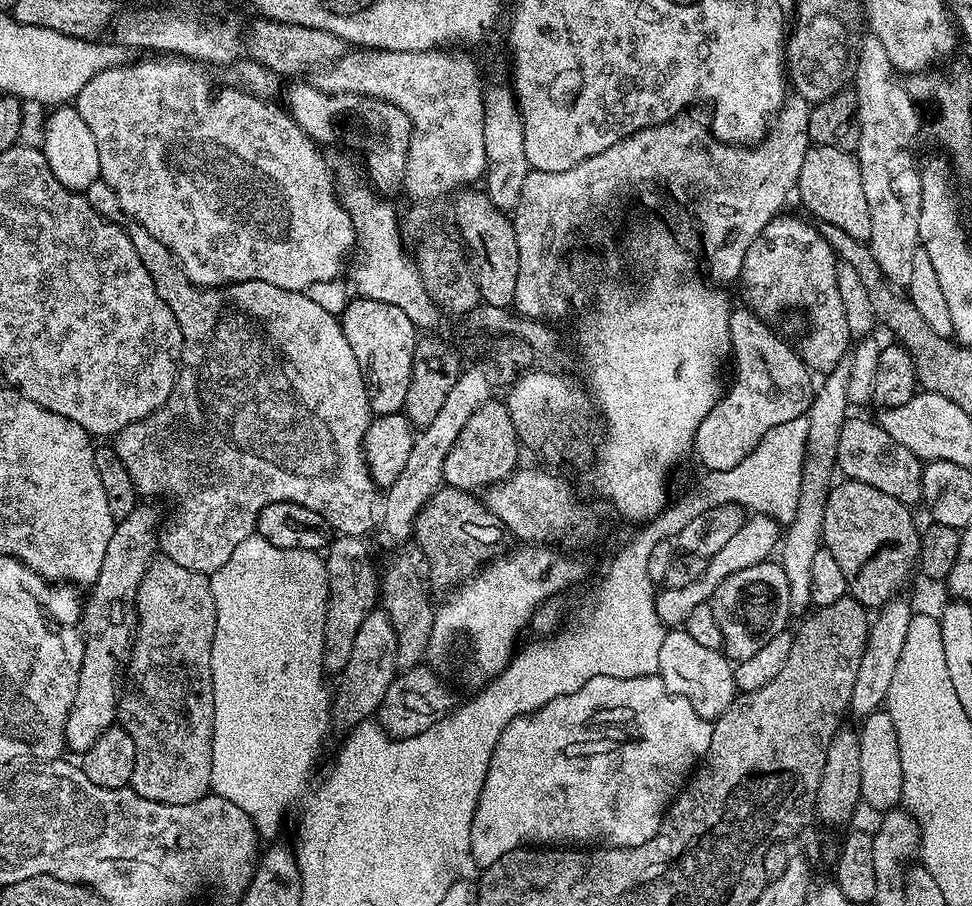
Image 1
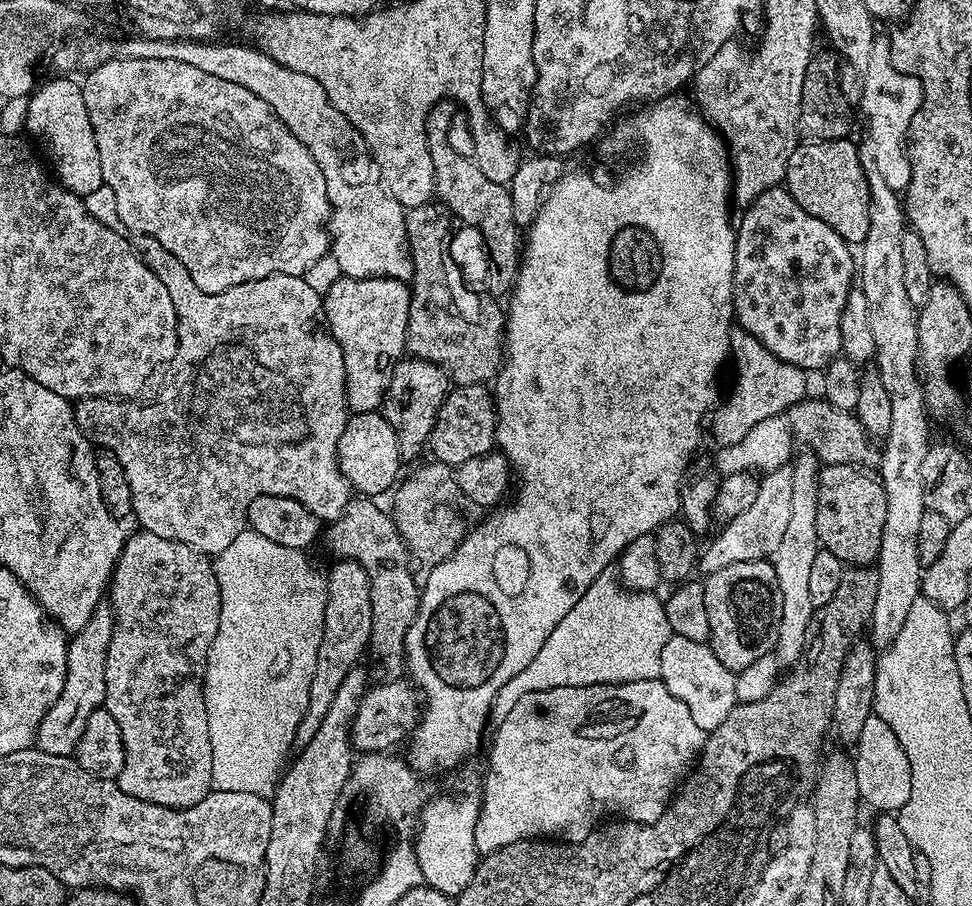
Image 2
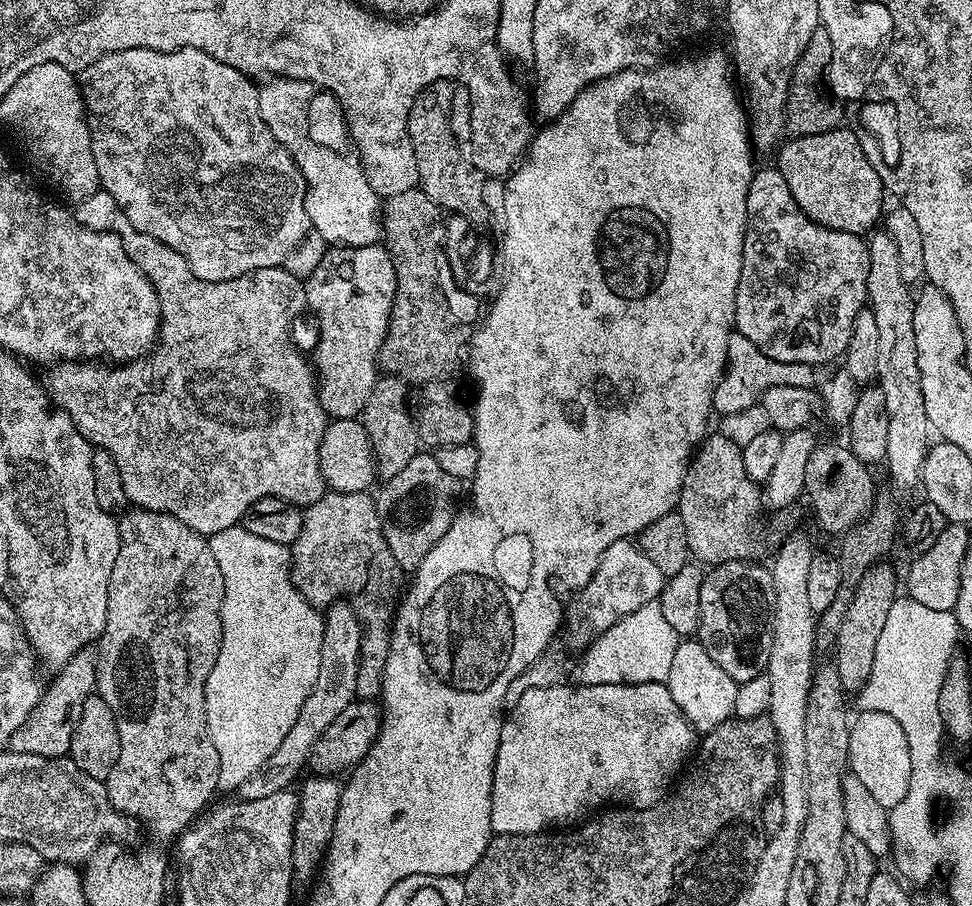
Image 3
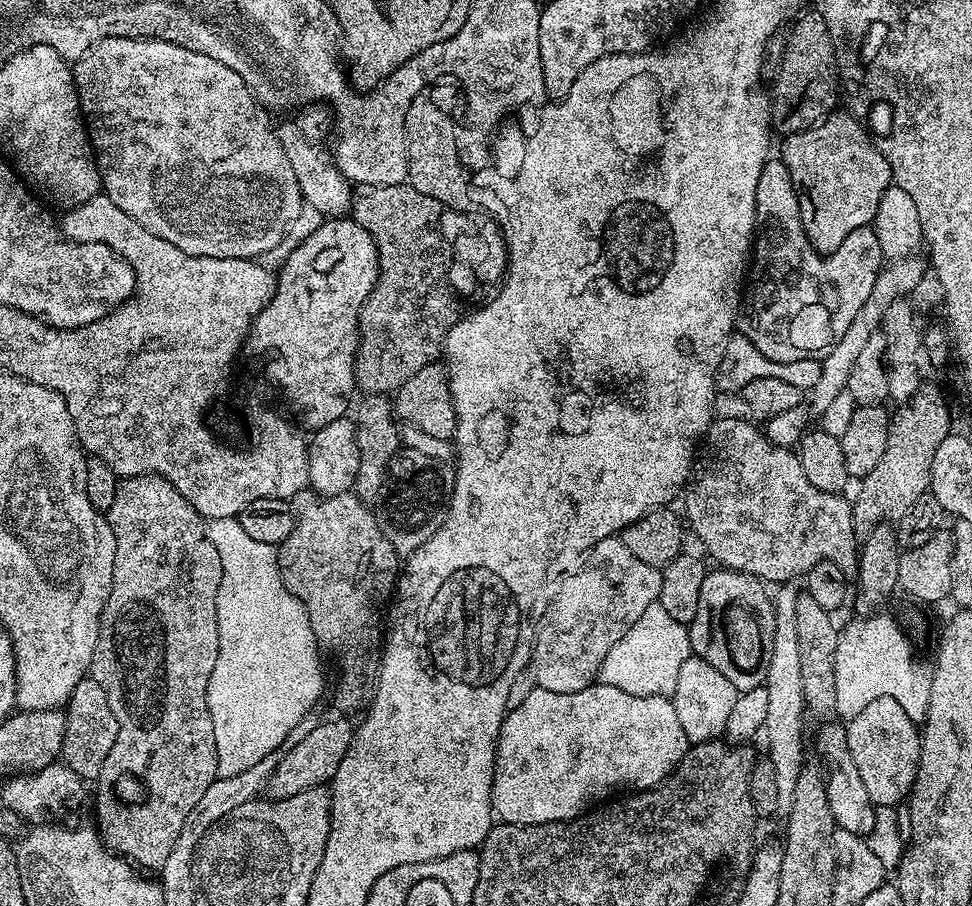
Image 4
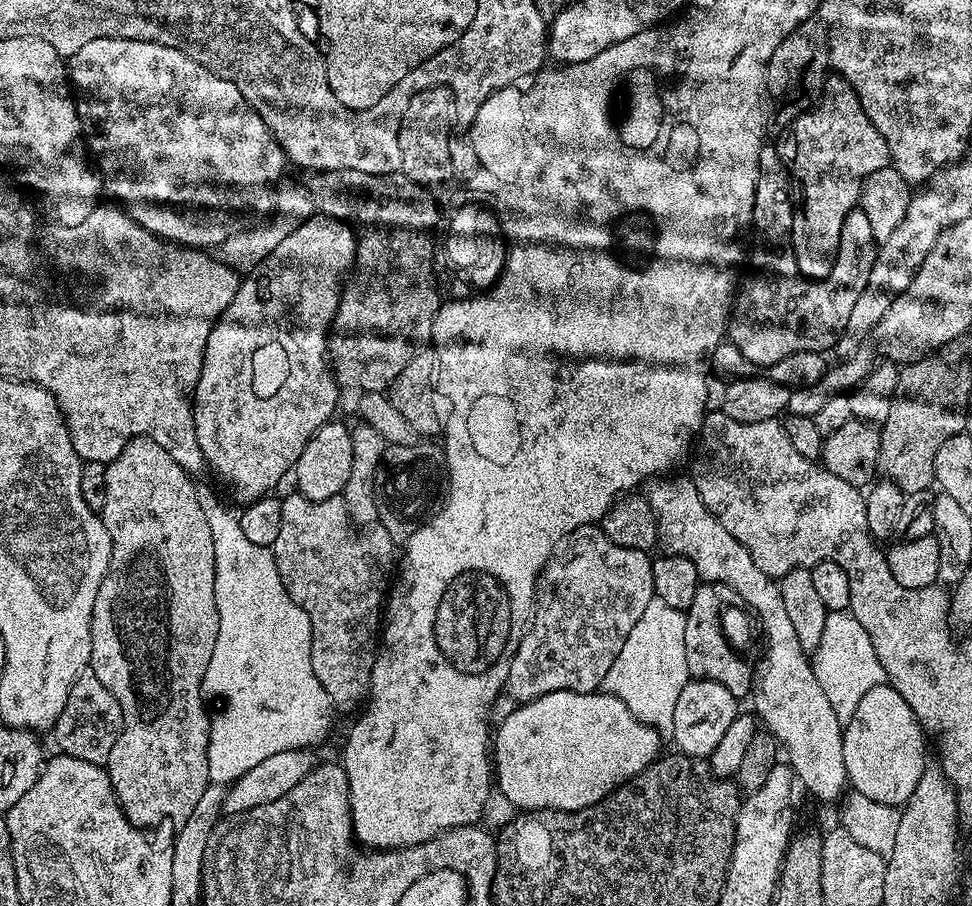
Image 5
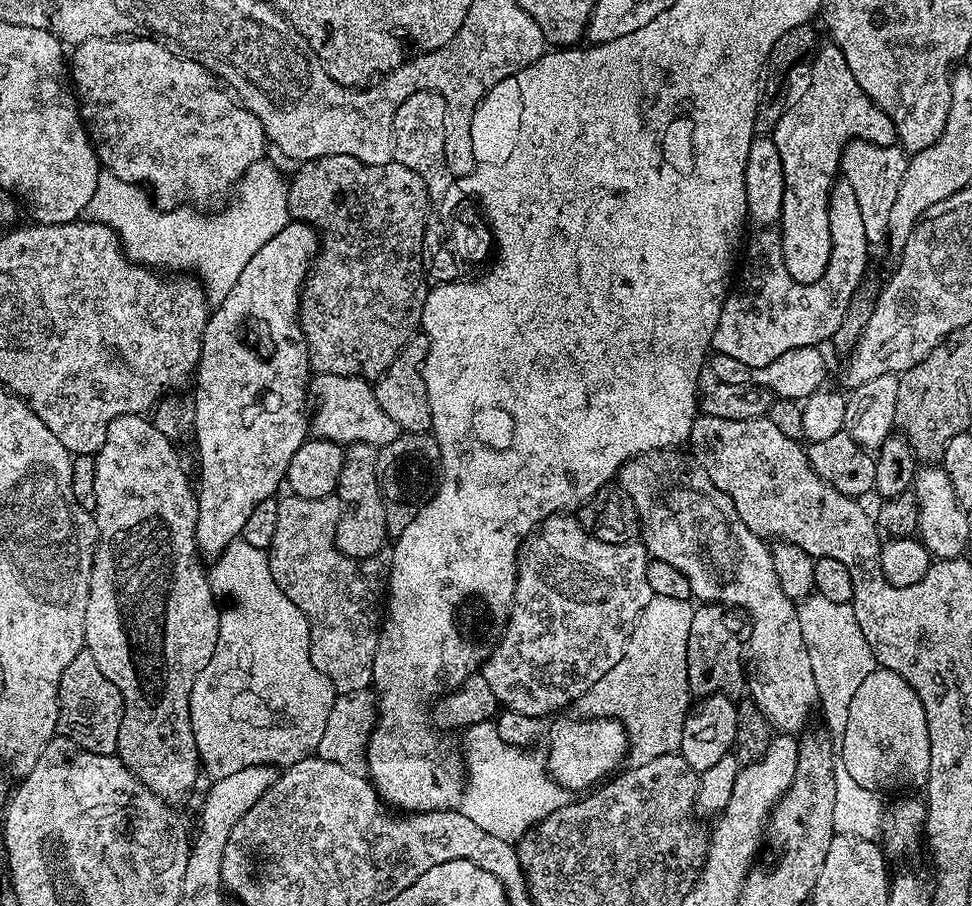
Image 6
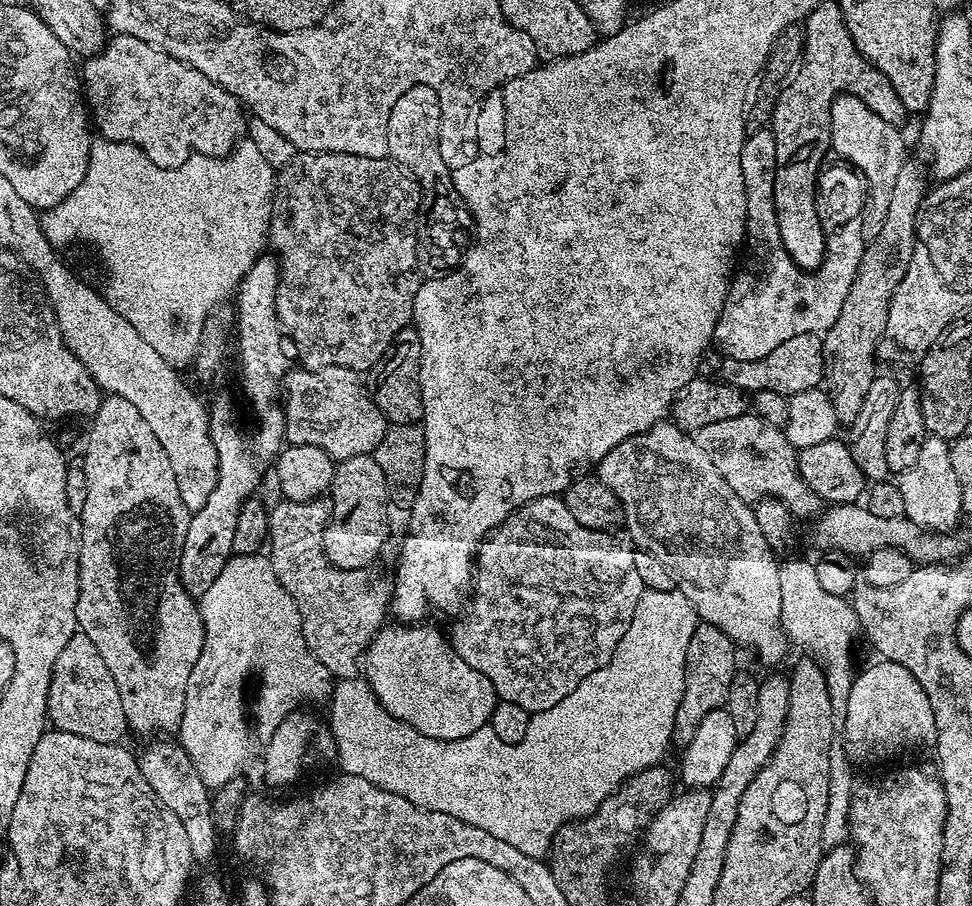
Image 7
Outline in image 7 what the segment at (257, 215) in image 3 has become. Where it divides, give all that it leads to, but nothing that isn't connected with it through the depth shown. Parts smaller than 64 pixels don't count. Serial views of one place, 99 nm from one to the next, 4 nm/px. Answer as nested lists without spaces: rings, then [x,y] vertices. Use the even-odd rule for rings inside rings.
[[[116,34],[83,64],[82,95],[95,131],[103,139],[132,144],[159,168],[176,168],[194,154],[226,156],[245,135],[246,112],[240,101],[161,48]]]

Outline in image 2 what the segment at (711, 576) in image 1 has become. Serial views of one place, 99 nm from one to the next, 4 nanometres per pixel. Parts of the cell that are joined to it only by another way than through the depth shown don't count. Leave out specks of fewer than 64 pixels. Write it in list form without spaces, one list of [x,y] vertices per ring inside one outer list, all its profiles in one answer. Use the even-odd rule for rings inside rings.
[[[788,466],[776,468],[759,481],[760,489],[755,501],[742,514],[729,519],[723,525],[725,528],[717,534],[716,540],[710,541],[705,548],[703,545],[698,556],[701,573],[717,572],[726,566],[734,566],[734,562],[768,560],[775,554],[790,519],[790,501],[793,497],[791,472],[792,469]]]

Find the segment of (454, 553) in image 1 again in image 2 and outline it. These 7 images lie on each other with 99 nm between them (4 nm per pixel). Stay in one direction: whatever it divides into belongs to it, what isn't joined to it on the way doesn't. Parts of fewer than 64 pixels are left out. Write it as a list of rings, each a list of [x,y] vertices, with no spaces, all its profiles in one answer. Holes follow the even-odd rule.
[[[431,463],[422,465],[408,477],[405,475],[395,485],[390,507],[391,518],[396,523],[402,542],[408,548],[411,563],[420,564],[421,573],[424,574],[450,558],[450,554],[454,554],[454,550],[470,531],[468,516],[464,513],[466,501],[456,481],[455,471],[447,464]]]

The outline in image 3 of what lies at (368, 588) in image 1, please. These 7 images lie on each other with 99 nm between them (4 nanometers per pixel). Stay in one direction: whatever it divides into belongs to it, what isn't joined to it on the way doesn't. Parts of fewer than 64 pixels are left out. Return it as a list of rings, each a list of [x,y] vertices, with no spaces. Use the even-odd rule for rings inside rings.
[[[337,602],[326,609],[323,617],[322,658],[318,662],[318,678],[314,678],[314,686],[310,686],[310,694],[306,694],[306,702],[302,702],[302,710],[294,726],[290,726],[290,734],[282,738],[282,746],[270,754],[268,761],[256,769],[256,773],[246,782],[242,782],[238,789],[239,799],[270,798],[270,794],[289,791],[301,779],[300,771],[305,771],[318,738],[322,738],[330,722],[334,722],[334,718],[338,718],[338,714],[342,714],[342,710],[346,710],[346,706],[357,699],[358,658],[362,642],[358,614],[354,614],[351,604]]]

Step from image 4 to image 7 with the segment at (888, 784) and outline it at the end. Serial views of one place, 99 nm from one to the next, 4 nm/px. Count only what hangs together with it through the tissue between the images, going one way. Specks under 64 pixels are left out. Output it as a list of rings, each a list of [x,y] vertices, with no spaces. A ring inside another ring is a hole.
[[[883,658],[875,661],[869,668],[860,668],[856,681],[852,684],[850,698],[846,706],[846,722],[842,729],[844,749],[853,765],[880,764],[899,752],[908,752],[911,748],[924,748],[935,745],[936,727],[934,726],[934,710],[930,710],[930,698],[926,698],[926,690],[918,686],[918,678],[906,670],[906,666],[898,666]]]

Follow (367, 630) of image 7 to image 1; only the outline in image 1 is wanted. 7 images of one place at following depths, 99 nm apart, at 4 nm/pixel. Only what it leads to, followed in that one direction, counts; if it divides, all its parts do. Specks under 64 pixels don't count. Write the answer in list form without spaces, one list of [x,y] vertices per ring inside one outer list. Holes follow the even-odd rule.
[[[415,546],[404,548],[392,561],[388,564],[388,569],[383,569],[382,575],[379,577],[380,594],[379,603],[385,614],[389,616],[390,622],[393,623],[398,640],[398,658],[396,659],[396,667],[401,672],[417,667],[425,659],[424,651],[428,645],[430,638],[430,630],[434,622],[433,605],[428,605],[428,584],[430,588],[430,569],[425,561],[422,550]]]

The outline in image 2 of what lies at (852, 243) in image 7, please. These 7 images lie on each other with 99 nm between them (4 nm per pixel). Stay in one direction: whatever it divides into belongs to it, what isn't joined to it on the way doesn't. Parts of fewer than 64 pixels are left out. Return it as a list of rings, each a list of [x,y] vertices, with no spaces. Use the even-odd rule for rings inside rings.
[[[787,187],[771,188],[766,190],[757,198],[753,204],[747,205],[743,209],[744,217],[739,217],[738,227],[736,228],[736,265],[734,266],[734,290],[732,291],[732,311],[734,320],[739,327],[748,331],[766,350],[770,350],[778,358],[782,358],[787,364],[792,364],[795,368],[809,370],[817,368],[823,370],[828,367],[830,361],[837,359],[841,355],[840,343],[842,342],[842,310],[846,306],[848,291],[854,286],[854,277],[858,272],[858,264],[854,259],[853,249],[826,222],[814,218],[814,214],[806,214],[798,202],[789,194]]]

